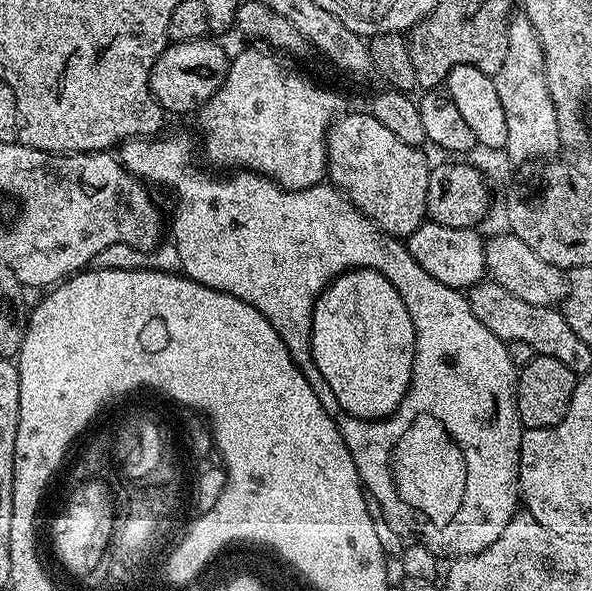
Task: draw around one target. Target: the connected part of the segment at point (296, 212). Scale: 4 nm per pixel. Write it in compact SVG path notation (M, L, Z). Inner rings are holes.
M162 137L127 139L120 146L120 151L122 150L120 161L135 178L143 183L149 184L151 187L163 186L164 189L178 194L178 207L174 210L174 223L171 226L169 223L168 230L169 233L170 230L174 233L172 241L176 252L180 252L181 273L185 274L187 278L204 283L208 288L228 292L248 304L252 304L252 308L259 310L270 321L272 328L276 328L276 332L280 336L280 340L284 340L292 360L302 369L303 376L312 384L316 396L324 404L326 410L333 411L338 406L338 402L336 396L333 395L332 388L318 374L318 370L314 366L313 356L310 354L310 330L313 328L314 302L321 291L335 277L348 270L374 269L381 276L386 277L393 288L396 288L401 299L404 300L405 307L408 308L408 315L411 317L412 327L415 329L415 352L410 386L407 388L406 395L403 396L402 403L390 417L370 421L342 416L342 418L337 419L338 430L344 436L344 444L348 448L348 452L352 452L352 460L356 464L358 477L361 478L363 487L376 498L380 508L383 509L383 520L395 532L403 536L411 534L414 537L411 539L427 546L430 551L439 556L445 555L444 553L450 554L449 556L475 554L484 548L488 548L488 544L492 544L492 540L496 540L496 536L500 536L500 532L504 532L504 528L508 528L508 520L512 520L512 516L520 506L518 465L520 464L520 444L522 443L524 427L518 415L518 370L508 356L507 343L501 342L492 332L488 332L488 328L484 328L484 324L480 324L480 320L476 320L476 312L472 312L469 297L463 291L453 290L448 284L440 284L440 280L428 276L428 272L424 272L424 268L420 268L420 264L416 264L416 260L412 260L412 252L408 252L403 239L396 238L386 230L382 230L367 214L361 214L351 204L349 198L333 185L323 184L303 190L284 190L271 178L265 178L264 175L256 174L252 170L238 170L231 173L234 174L231 178L213 178L212 175L205 174L194 163L194 146L188 139Z

